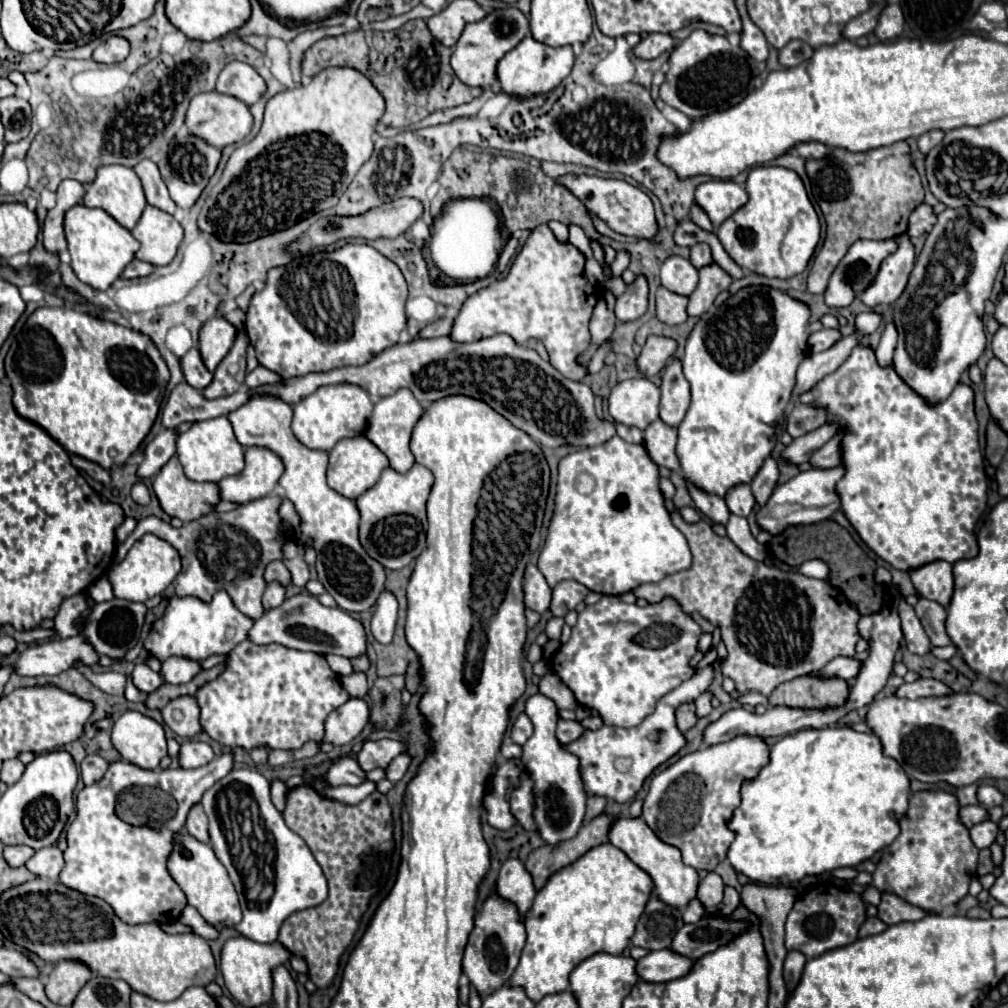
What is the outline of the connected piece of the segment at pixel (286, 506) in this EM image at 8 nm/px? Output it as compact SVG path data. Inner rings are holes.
M284 499L282 507L280 507L280 517L282 517L284 521L288 521L290 525L294 525L294 527L298 527L298 525L300 525L300 517L298 517L298 513L296 513L294 505L292 505L288 499Z

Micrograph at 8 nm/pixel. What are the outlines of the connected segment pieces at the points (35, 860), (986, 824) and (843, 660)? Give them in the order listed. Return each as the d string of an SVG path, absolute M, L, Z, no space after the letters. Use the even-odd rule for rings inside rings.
M52 845L52 847L48 847L48 849L40 849L40 851L36 851L34 857L26 863L26 867L28 867L34 875L38 875L38 877L42 877L42 879L56 881L58 875L60 875L60 871L64 869L62 851L60 851L56 845Z
M982 821L980 825L974 825L970 829L970 837L978 849L986 849L996 841L998 825L994 821Z
M836 657L832 659L828 665L824 665L822 669L818 669L814 675L816 677L822 677L822 679L852 679L856 677L856 673L860 671L860 663L856 659L850 659L850 657Z

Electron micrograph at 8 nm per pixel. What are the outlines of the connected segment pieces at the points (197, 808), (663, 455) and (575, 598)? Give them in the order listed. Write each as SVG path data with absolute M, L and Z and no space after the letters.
M196 803L196 805L188 811L186 831L188 831L190 835L194 835L198 841L204 841L204 843L210 841L210 837L208 837L208 821L206 821L206 815L204 815L200 803Z
M656 419L644 431L646 449L652 457L652 461L662 467L668 467L672 471L680 469L678 455L676 455L676 435L678 435L678 429L672 425L666 425L662 419Z
M560 581L552 591L552 603L550 603L552 617L564 617L568 611L576 609L576 605L584 601L588 593L590 589L578 581Z

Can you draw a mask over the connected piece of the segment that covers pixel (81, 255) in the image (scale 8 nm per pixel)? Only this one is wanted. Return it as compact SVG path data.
M74 205L64 219L68 251L72 255L72 269L82 283L94 289L106 291L124 271L124 267L134 259L140 243L124 229L116 219L112 219L104 209L90 209L86 205Z

